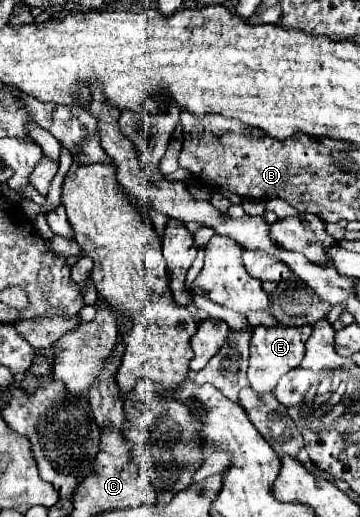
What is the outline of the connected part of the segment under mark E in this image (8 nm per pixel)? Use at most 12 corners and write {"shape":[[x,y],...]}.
{"shape":[[257,326],[249,384],[275,390],[299,366],[311,326]]}

